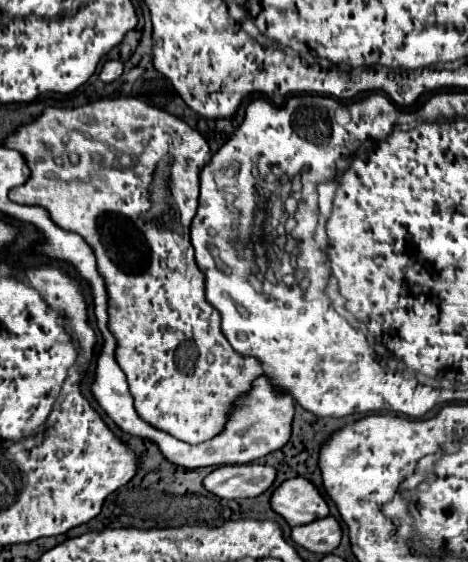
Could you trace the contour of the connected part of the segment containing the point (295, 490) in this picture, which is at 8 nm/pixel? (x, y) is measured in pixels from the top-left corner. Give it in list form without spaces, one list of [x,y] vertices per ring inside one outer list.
[[[294,477],[284,481],[270,499],[272,509],[282,515],[290,527],[306,525],[310,521],[322,519],[330,515],[330,507],[326,497],[318,491],[318,487],[304,479]]]

